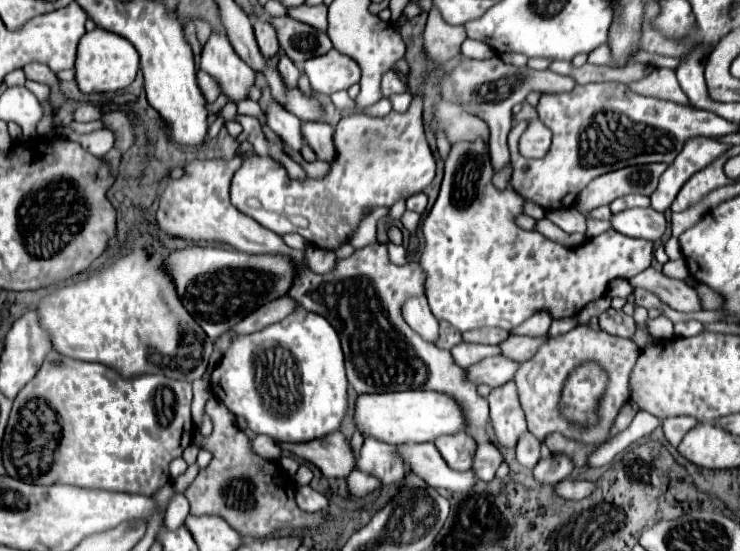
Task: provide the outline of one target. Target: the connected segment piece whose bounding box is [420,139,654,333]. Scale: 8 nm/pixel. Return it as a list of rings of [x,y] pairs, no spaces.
[[[482,139],[452,145],[444,165],[440,195],[422,223],[426,247],[420,255],[420,265],[428,275],[426,297],[436,319],[446,319],[462,333],[478,327],[500,327],[510,331],[538,311],[546,311],[552,319],[566,319],[578,315],[590,301],[600,299],[612,279],[630,279],[650,267],[654,243],[620,235],[614,229],[576,249],[568,249],[560,243],[548,241],[536,231],[516,227],[514,217],[522,213],[522,197],[510,187],[498,191],[492,185],[492,175],[494,169]]]

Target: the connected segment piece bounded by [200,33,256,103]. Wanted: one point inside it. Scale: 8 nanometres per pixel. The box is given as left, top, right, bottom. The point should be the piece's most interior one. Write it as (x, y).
(219, 60)

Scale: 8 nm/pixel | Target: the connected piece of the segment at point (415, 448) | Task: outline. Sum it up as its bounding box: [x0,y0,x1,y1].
[396,443,478,491]

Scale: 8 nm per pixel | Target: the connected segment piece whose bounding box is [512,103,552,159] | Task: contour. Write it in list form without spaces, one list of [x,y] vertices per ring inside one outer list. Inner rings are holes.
[[[524,103],[522,111],[512,115],[512,121],[520,123],[520,121],[526,121],[528,127],[526,131],[522,133],[520,137],[520,153],[528,159],[538,159],[538,157],[544,157],[546,151],[550,149],[550,137],[552,133],[544,127],[544,123],[538,119],[538,113],[532,105]]]

